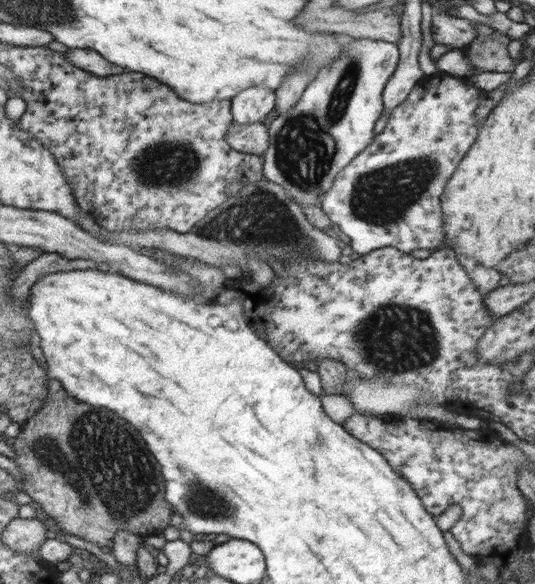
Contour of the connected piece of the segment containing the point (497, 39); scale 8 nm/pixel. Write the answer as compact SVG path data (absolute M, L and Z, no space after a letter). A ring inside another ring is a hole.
M475 24L477 35L471 47L464 51L469 64L480 72L508 72L515 68L509 54L511 38L489 28L489 25Z

